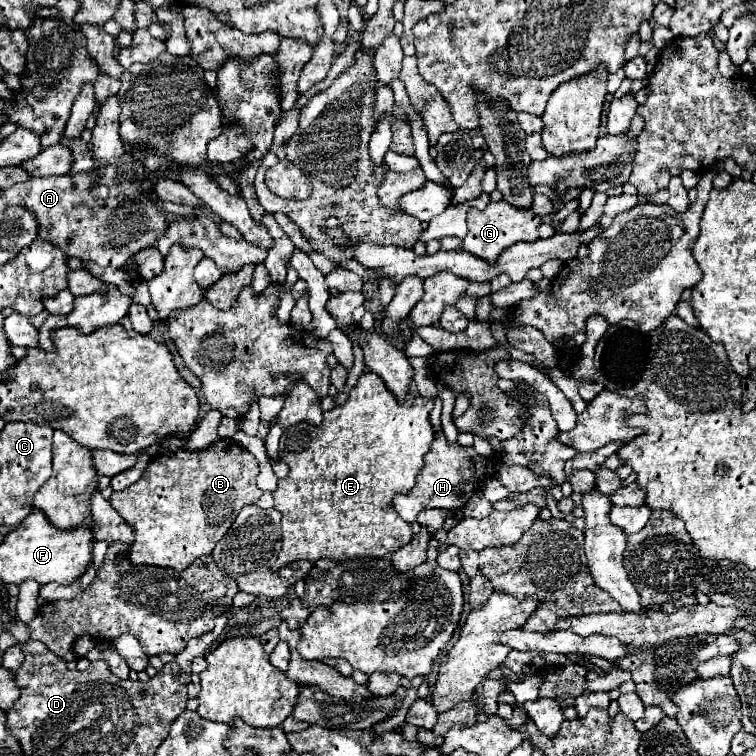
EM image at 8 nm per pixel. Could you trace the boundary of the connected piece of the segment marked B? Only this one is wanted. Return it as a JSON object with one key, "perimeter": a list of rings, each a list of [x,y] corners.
{"perimeter":[[[233,440],[181,454],[177,458],[179,464],[173,466],[168,453],[156,456],[135,484],[113,492],[109,498],[111,506],[133,524],[135,540],[129,548],[133,564],[187,568],[195,558],[211,554],[239,510],[247,504],[257,504],[263,494],[255,484],[255,476],[259,474],[255,456]]]}

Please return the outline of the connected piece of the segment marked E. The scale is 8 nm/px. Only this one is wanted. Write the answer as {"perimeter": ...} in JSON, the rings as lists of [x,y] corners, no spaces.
{"perimeter":[[[363,372],[357,386],[351,388],[349,400],[343,406],[325,412],[321,426],[311,426],[305,422],[283,432],[279,456],[289,466],[289,474],[279,480],[279,486],[273,492],[275,508],[283,514],[283,548],[273,566],[275,570],[297,560],[313,562],[319,558],[331,558],[333,562],[345,562],[353,558],[381,558],[411,542],[411,524],[407,524],[393,510],[391,500],[397,492],[411,490],[415,476],[425,466],[423,456],[429,452],[435,438],[429,422],[431,410],[433,400],[411,394],[405,404],[397,404],[377,374]]]}

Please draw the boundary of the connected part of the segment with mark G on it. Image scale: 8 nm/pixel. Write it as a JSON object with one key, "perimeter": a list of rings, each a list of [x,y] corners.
{"perimeter":[[[491,202],[484,212],[477,208],[471,208],[467,214],[467,226],[469,232],[463,238],[463,250],[479,256],[487,264],[493,264],[501,252],[511,248],[517,242],[531,242],[537,240],[537,226],[541,224],[541,218],[533,210],[519,210],[515,206],[509,206],[507,202]]]}

